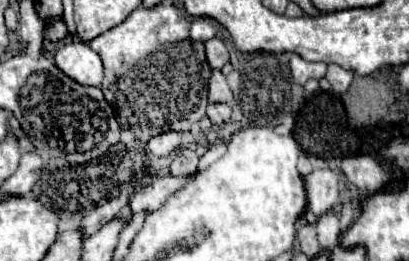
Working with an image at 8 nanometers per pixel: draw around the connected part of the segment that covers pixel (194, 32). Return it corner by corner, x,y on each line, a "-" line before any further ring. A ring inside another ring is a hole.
194,18
192,28
190,28
190,38
192,40
210,40
216,36
216,26
210,18

